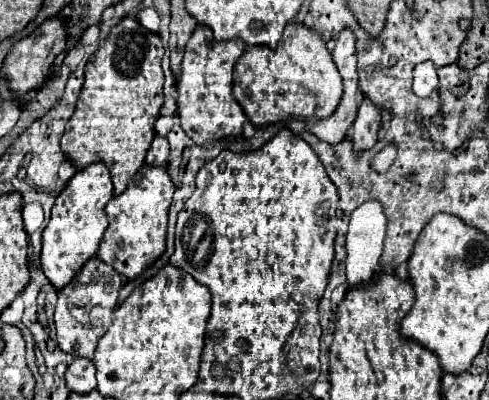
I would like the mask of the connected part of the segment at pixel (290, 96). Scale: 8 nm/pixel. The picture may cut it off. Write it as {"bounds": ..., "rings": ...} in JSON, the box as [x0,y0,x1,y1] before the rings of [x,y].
{"bounds":[234,22,342,126],"rings":[[[298,22],[284,28],[278,48],[250,46],[234,68],[234,98],[256,126],[282,122],[288,118],[326,118],[342,98],[342,76],[322,36]]]}

